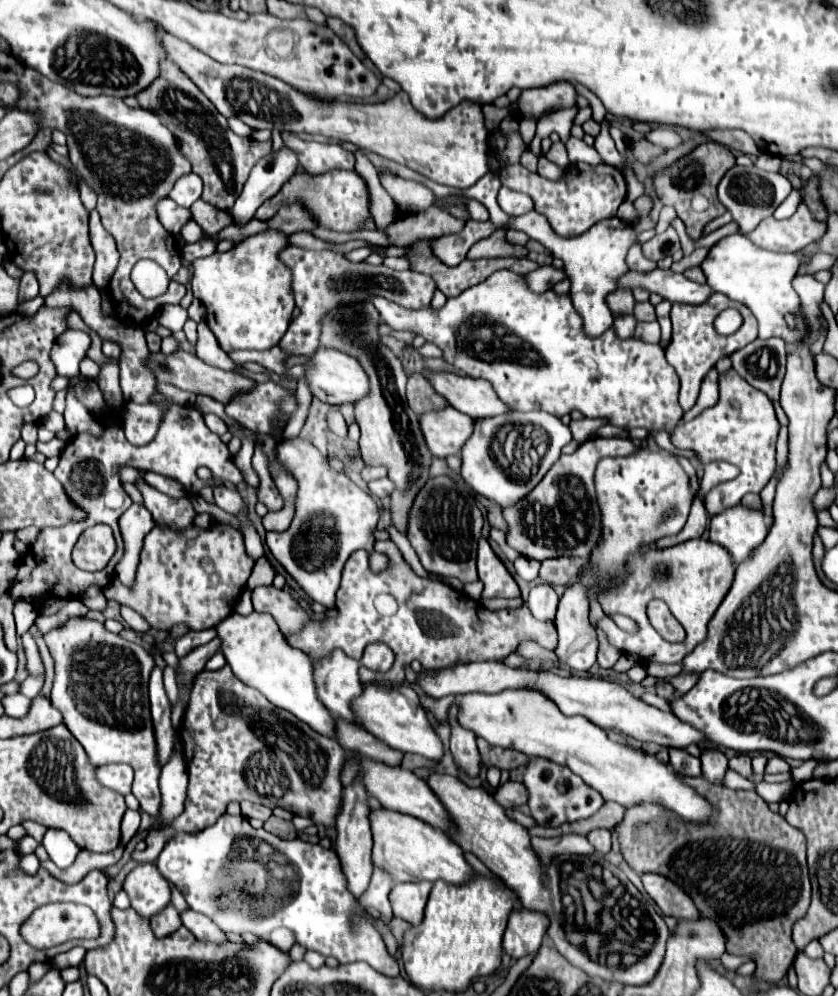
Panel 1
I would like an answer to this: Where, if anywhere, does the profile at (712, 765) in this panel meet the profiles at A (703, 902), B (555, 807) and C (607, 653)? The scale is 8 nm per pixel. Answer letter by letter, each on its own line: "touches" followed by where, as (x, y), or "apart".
A: touches (710, 781)
B: apart
C: apart

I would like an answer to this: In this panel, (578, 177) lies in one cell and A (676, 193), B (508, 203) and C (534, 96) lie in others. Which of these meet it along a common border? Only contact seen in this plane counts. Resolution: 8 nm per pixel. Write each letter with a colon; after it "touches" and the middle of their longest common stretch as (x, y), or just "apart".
A: apart
B: touches (522, 192)
C: apart

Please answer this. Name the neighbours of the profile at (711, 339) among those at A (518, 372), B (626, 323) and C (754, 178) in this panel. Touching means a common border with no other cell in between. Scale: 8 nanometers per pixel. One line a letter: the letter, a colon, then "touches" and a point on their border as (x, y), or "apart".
A: touches (677, 377)
B: apart
C: apart

